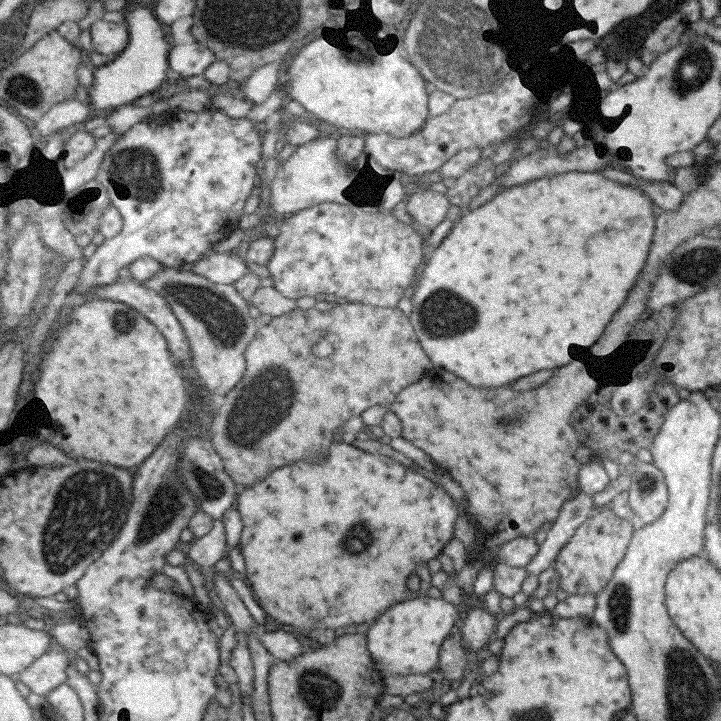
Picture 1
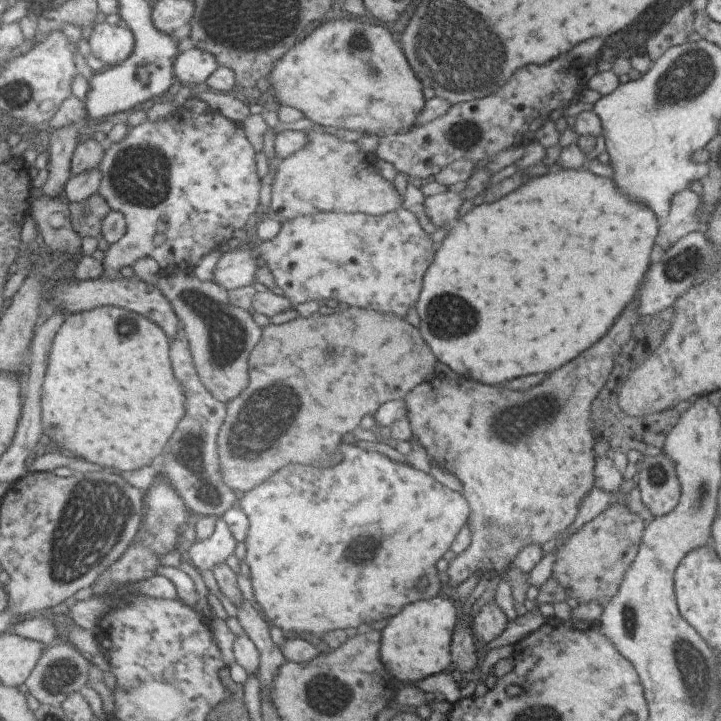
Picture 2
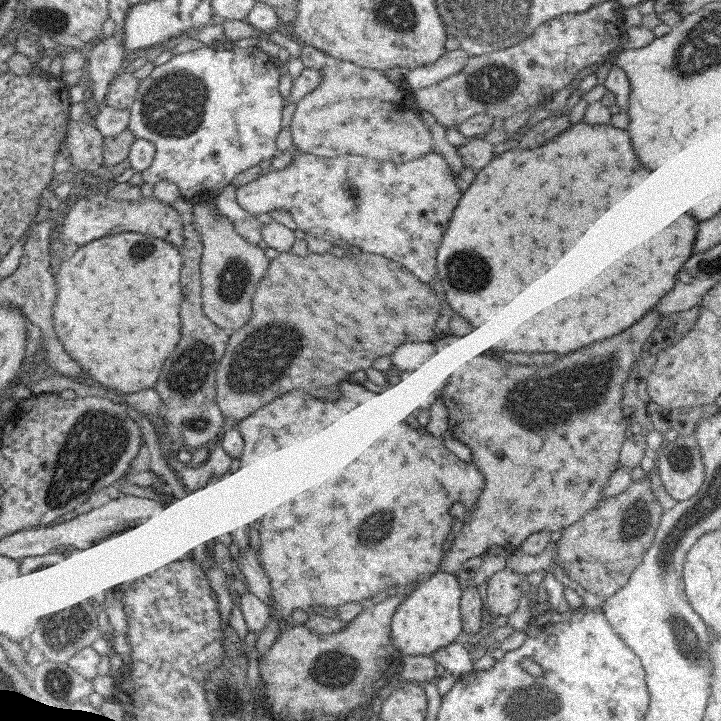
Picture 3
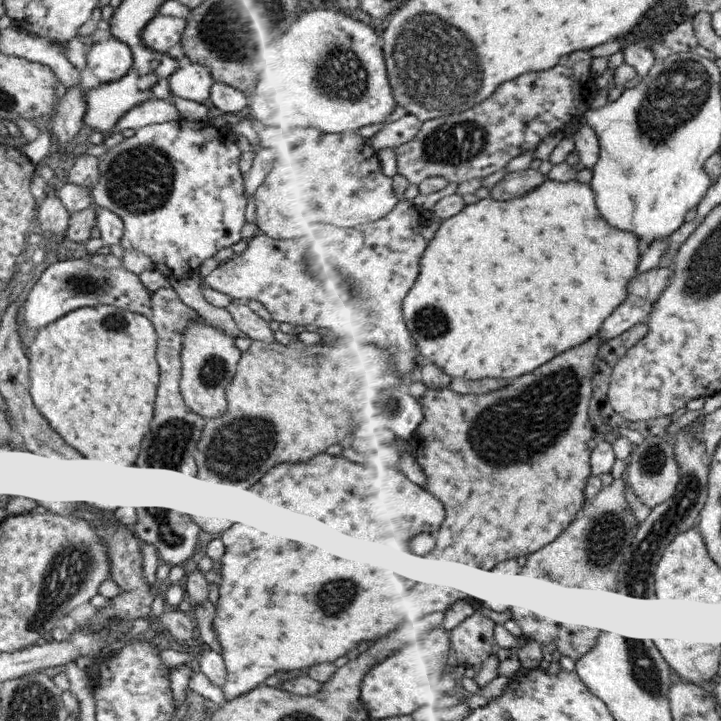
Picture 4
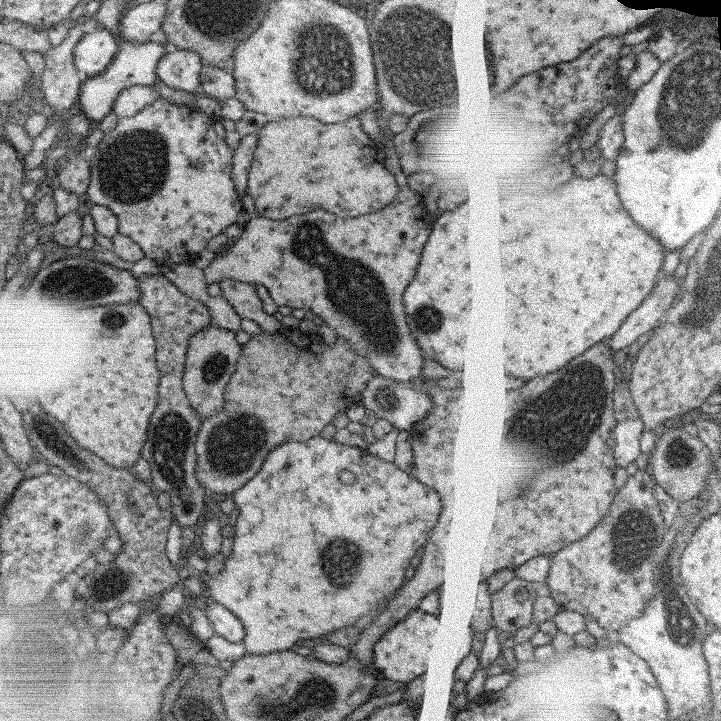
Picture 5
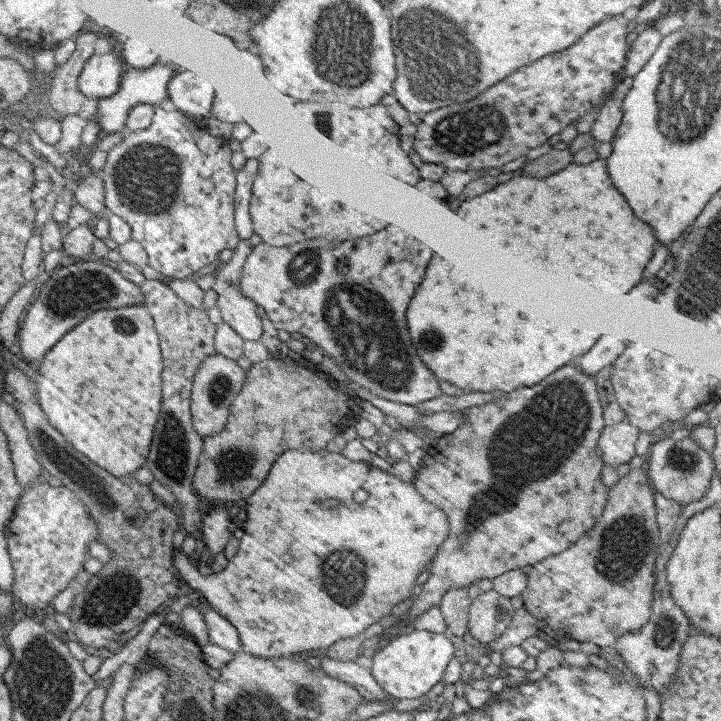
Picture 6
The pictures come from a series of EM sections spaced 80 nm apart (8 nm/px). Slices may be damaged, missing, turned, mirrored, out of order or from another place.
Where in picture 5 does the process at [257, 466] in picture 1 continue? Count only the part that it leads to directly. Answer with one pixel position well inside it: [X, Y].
[286, 387]

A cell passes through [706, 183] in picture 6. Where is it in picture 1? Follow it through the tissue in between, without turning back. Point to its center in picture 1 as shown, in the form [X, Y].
[668, 111]

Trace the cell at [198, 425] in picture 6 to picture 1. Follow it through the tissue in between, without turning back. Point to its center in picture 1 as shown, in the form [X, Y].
[220, 326]

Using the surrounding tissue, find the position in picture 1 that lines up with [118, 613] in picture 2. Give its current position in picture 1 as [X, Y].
[110, 608]

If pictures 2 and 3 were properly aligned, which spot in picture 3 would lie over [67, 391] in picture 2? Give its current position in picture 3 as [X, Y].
[80, 313]

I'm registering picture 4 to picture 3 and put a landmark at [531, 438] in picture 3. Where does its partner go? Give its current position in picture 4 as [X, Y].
[495, 466]

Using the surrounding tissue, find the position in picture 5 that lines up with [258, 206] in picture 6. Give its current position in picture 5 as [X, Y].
[256, 182]

